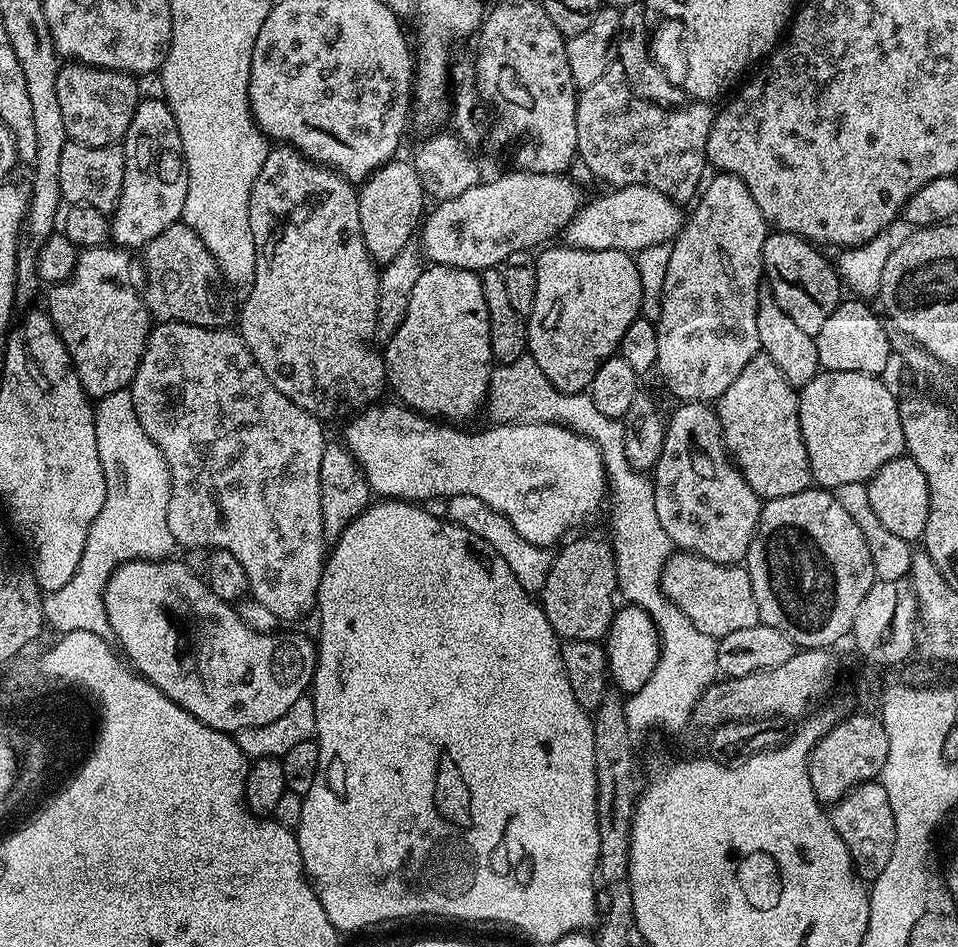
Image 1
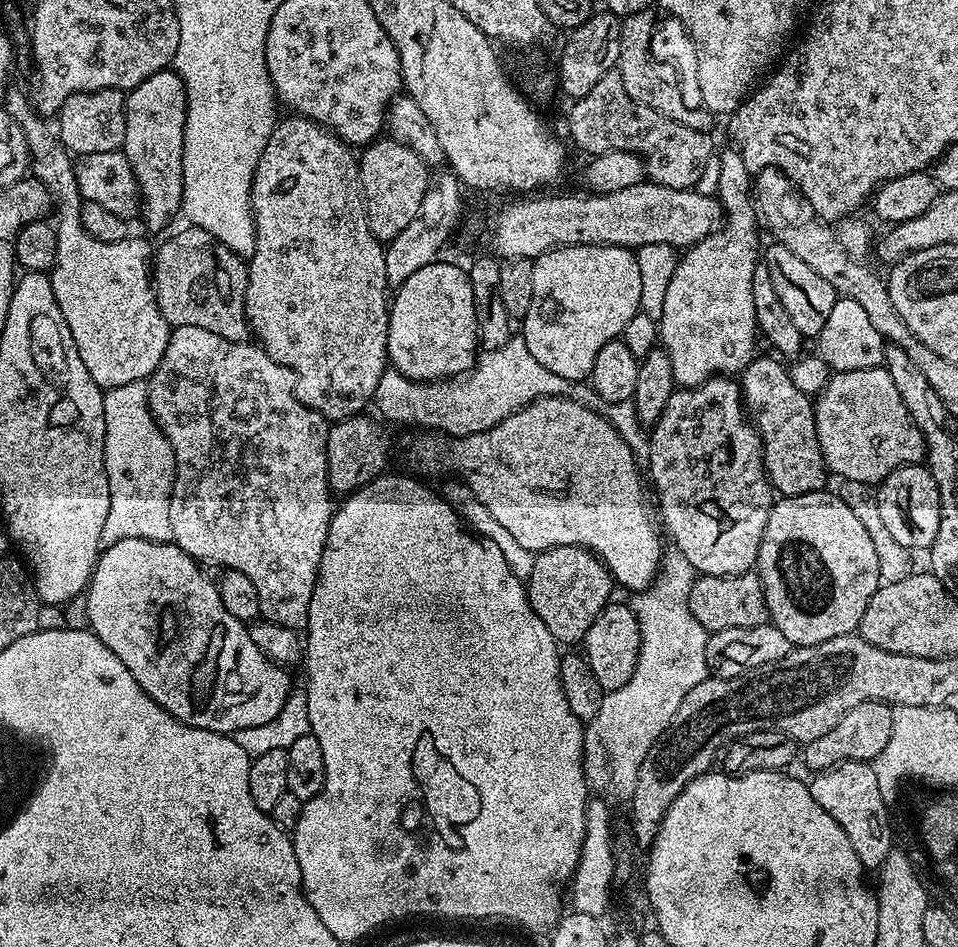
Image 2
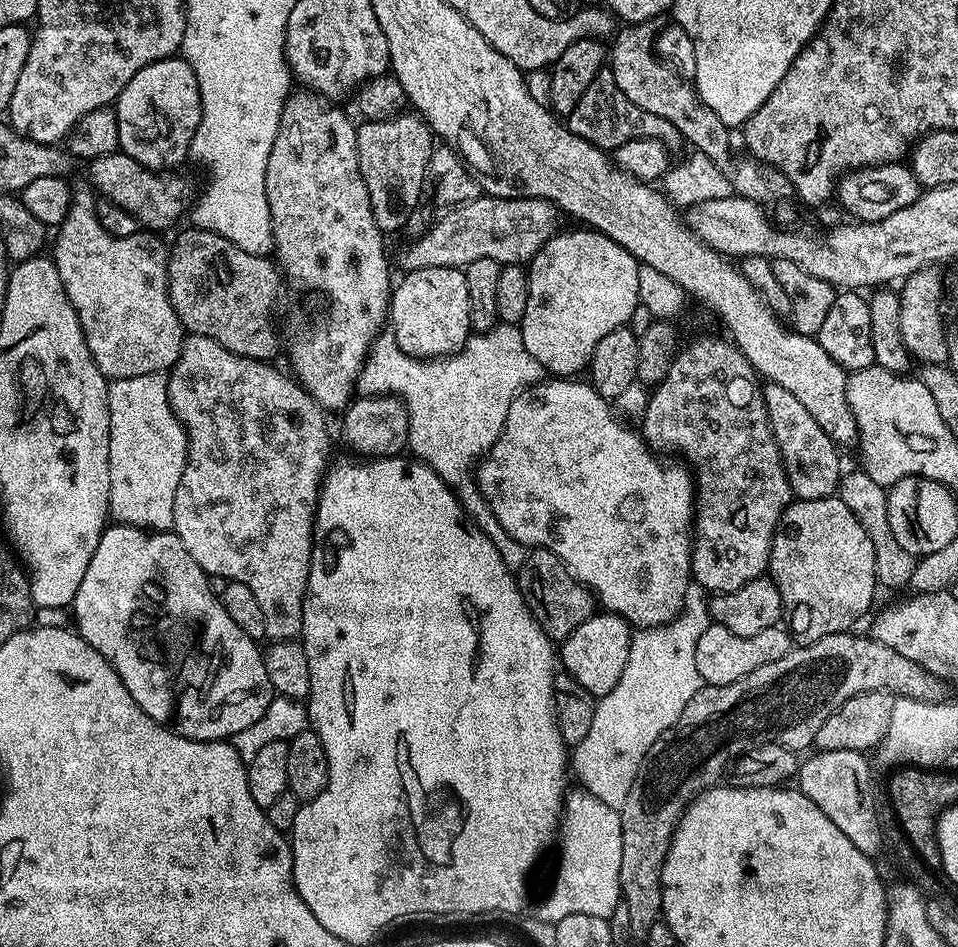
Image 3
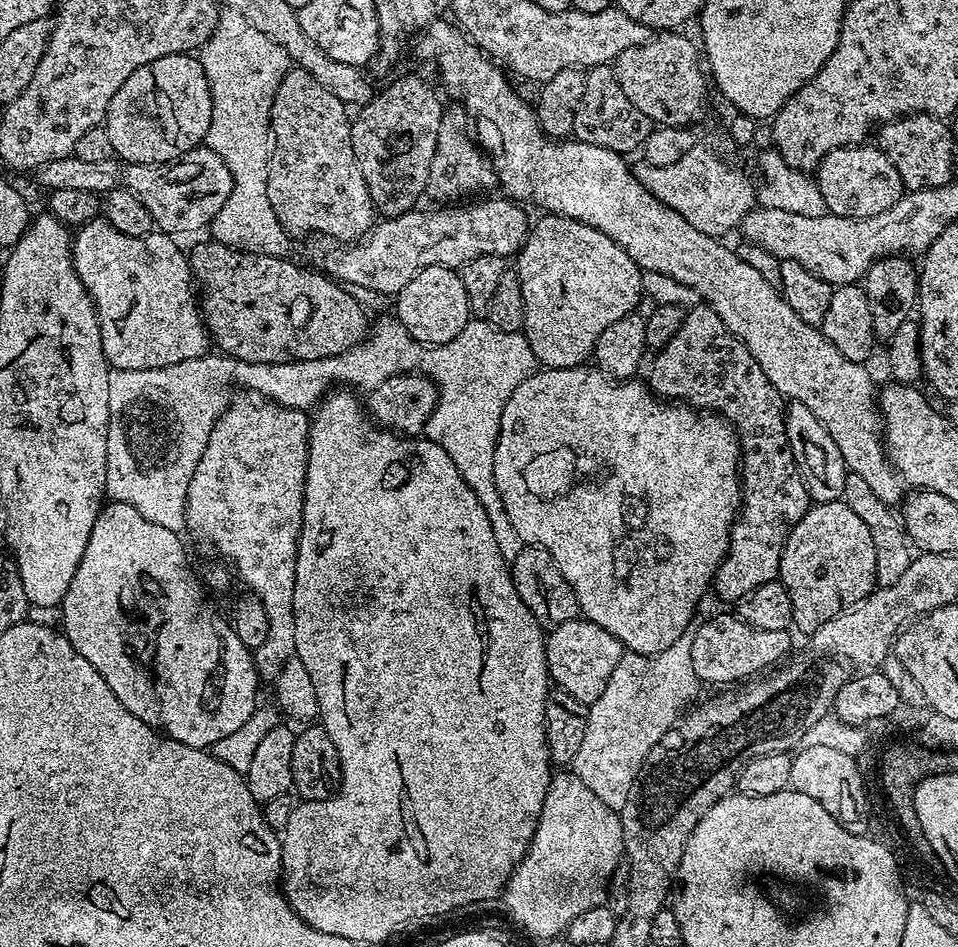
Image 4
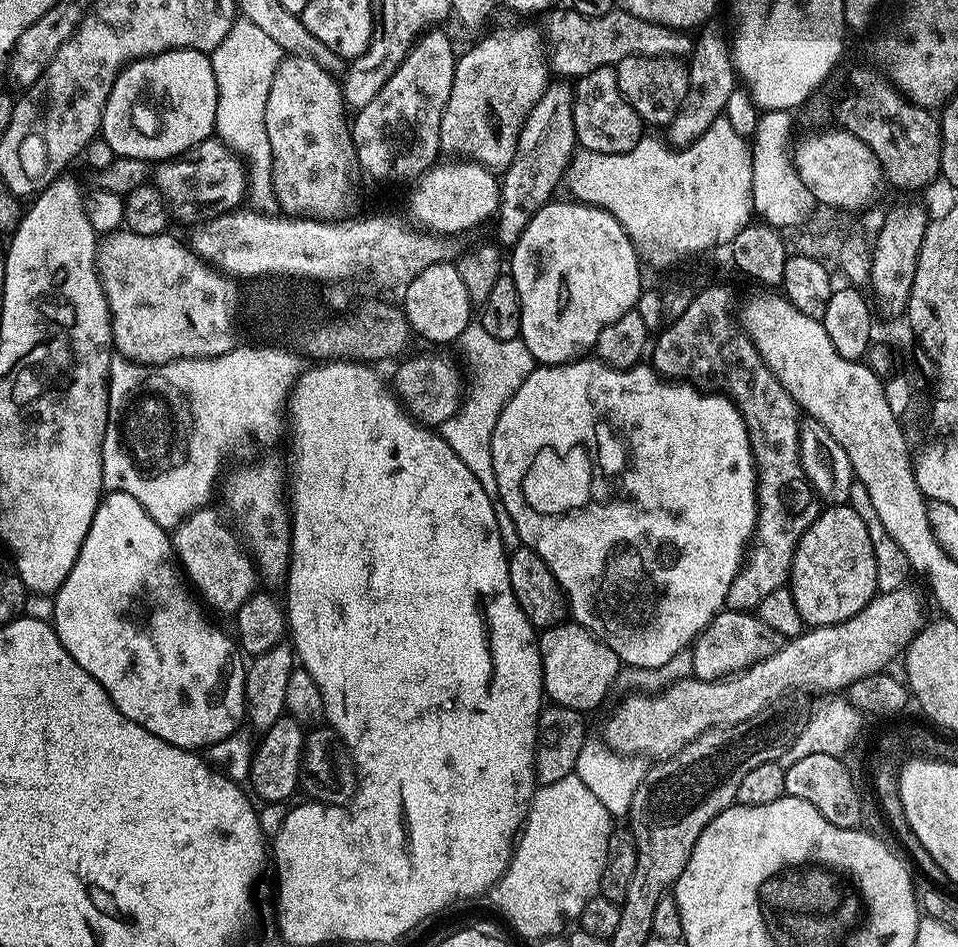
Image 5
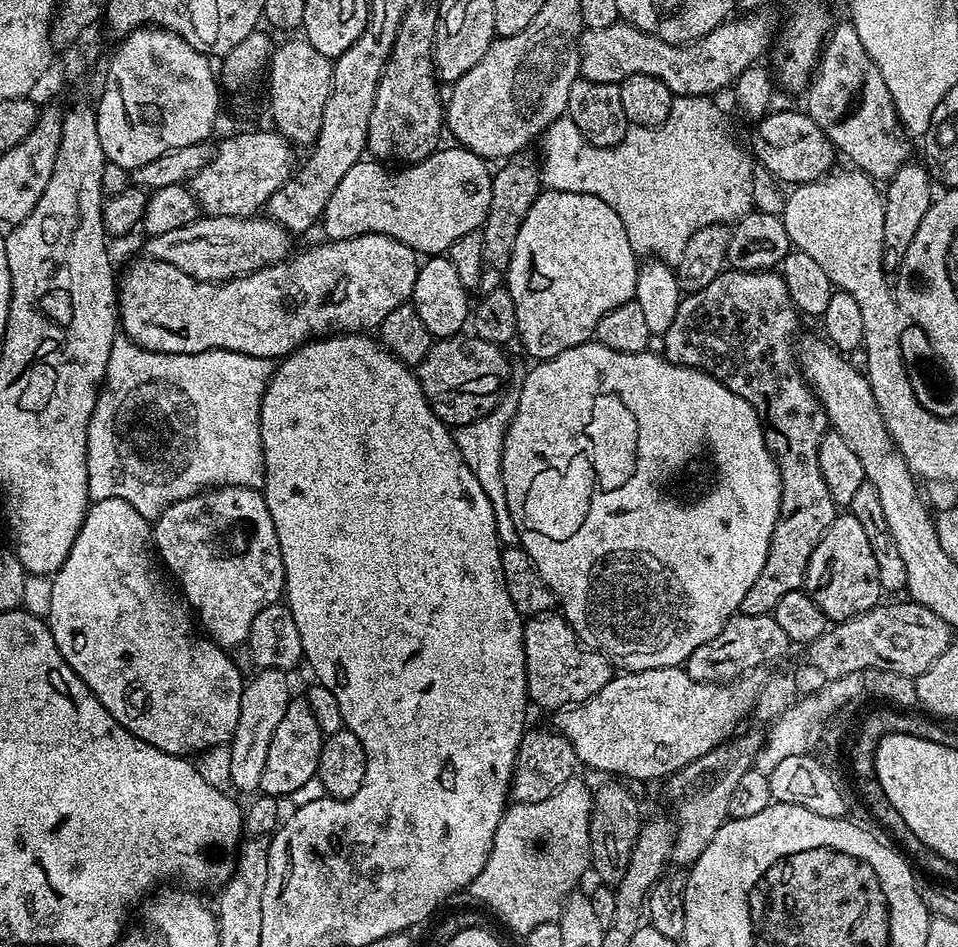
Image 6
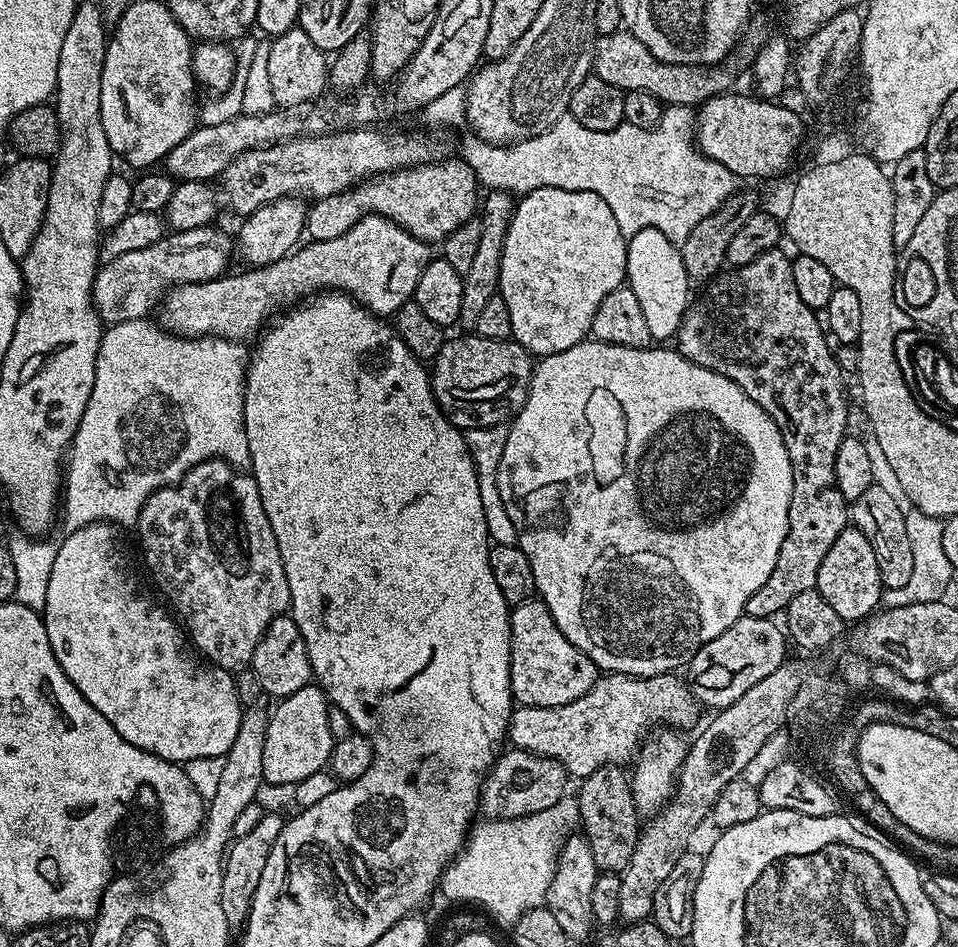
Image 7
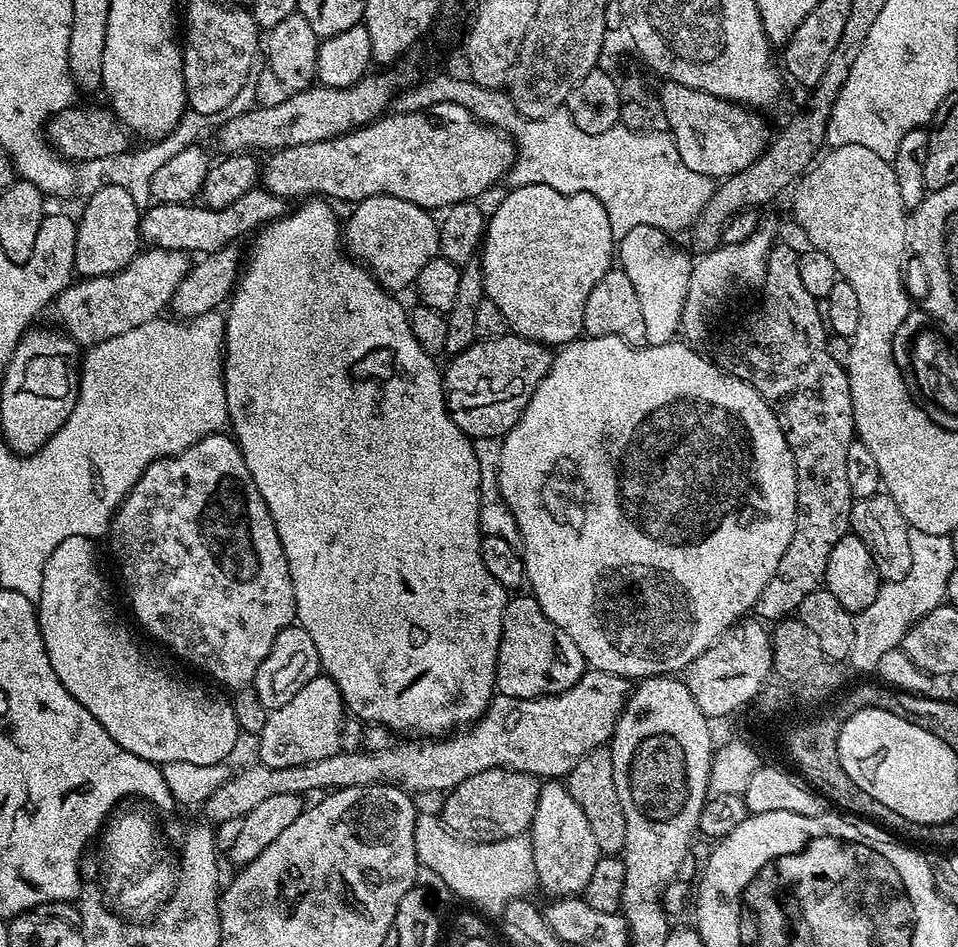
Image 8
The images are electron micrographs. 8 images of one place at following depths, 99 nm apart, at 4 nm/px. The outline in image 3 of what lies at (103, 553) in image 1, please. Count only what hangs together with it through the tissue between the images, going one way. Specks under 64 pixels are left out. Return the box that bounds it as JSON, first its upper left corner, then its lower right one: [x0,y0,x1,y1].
[108,372,188,532]

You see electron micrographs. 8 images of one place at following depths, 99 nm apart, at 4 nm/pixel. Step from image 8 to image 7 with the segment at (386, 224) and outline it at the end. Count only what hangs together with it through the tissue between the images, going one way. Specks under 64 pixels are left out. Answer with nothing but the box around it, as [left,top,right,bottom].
[162,215,430,342]

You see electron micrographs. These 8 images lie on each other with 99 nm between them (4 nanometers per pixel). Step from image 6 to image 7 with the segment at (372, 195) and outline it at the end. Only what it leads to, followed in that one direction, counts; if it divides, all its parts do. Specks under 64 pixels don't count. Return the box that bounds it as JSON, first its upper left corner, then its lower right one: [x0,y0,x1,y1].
[305,158,480,244]

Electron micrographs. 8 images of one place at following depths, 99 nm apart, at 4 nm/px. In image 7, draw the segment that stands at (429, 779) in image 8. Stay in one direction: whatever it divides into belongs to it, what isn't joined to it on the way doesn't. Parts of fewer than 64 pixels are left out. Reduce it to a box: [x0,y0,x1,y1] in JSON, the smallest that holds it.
[508,675,702,778]

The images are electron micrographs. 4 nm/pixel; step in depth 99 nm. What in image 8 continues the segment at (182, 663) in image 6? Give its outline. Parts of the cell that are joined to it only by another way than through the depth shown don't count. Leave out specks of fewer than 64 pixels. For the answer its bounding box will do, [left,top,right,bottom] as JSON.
[38,536,242,766]

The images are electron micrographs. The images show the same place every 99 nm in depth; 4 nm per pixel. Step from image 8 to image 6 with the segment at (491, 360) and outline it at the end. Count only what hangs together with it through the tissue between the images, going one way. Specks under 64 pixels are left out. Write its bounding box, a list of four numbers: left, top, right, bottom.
[415,334,508,426]

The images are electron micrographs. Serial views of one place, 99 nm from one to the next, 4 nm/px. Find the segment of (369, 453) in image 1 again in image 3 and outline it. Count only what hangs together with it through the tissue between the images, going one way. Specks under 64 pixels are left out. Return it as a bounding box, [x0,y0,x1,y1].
[474,378,694,629]

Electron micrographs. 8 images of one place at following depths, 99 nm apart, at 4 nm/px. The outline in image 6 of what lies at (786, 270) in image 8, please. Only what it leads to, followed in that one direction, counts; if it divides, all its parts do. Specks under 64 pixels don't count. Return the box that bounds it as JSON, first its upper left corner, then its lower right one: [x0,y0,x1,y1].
[662,270,838,616]

